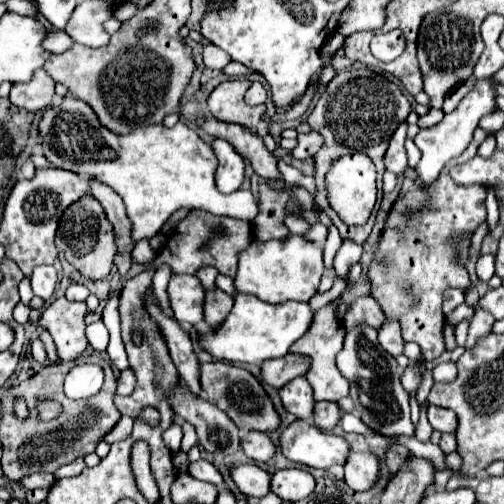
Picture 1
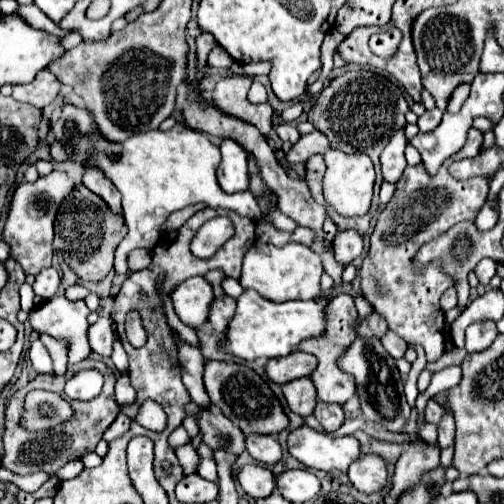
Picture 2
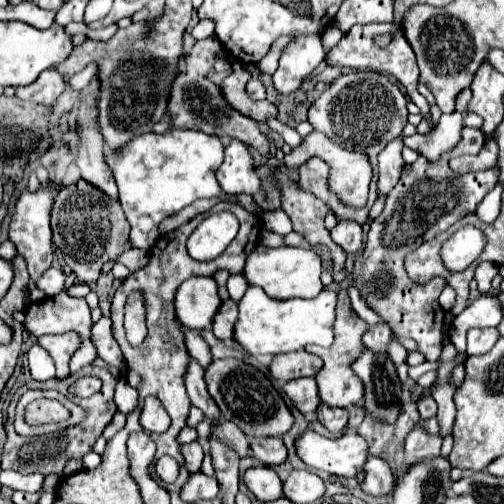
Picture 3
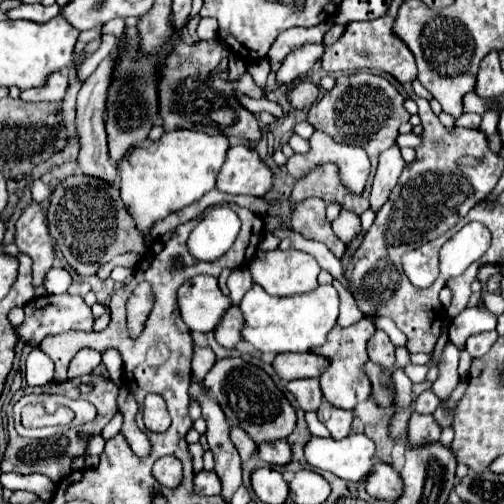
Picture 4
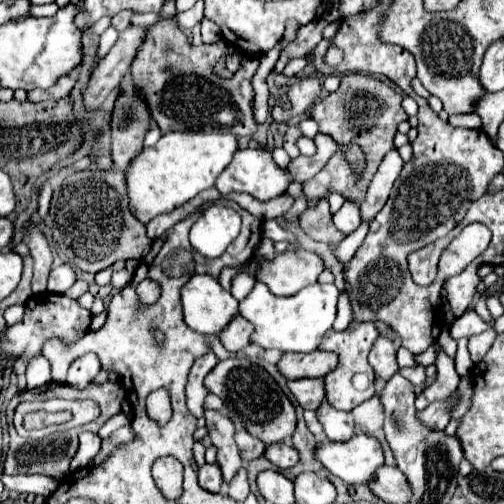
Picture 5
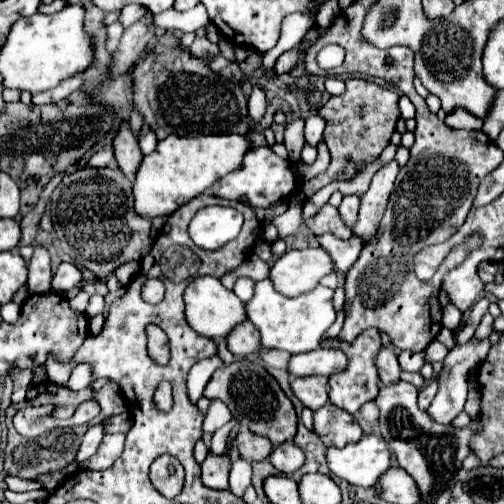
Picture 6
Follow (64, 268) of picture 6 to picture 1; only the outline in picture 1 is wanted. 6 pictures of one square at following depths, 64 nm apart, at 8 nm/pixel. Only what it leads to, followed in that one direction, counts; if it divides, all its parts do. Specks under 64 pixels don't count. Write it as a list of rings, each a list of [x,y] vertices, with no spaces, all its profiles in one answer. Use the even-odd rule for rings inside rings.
[[[40,266],[40,268],[34,268],[32,272],[32,290],[36,296],[48,300],[56,288],[56,268],[54,266]]]

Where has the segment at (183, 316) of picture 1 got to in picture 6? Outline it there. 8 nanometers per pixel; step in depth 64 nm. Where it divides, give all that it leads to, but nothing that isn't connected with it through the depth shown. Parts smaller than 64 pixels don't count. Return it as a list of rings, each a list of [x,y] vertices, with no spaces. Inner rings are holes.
[[[196,276],[184,292],[184,304],[186,304],[186,320],[190,328],[202,336],[214,338],[215,342],[219,342],[220,338],[226,338],[226,334],[246,318],[244,302],[240,302],[240,298],[232,290],[226,290],[220,284],[220,280],[212,276]]]

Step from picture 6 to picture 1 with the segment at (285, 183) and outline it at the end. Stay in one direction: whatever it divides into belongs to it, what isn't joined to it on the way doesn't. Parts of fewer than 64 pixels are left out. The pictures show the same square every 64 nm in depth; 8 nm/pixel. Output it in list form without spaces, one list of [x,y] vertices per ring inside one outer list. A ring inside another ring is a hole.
[[[212,140],[212,150],[218,158],[218,170],[216,170],[216,188],[220,192],[234,192],[240,188],[244,180],[244,160],[240,154],[234,152],[234,148],[224,140]]]

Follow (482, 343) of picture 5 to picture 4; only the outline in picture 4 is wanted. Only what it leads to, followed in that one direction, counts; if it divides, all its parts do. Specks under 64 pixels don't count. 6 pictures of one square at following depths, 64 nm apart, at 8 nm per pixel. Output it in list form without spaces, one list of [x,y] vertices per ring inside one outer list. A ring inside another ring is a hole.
[[[496,330],[470,336],[466,341],[466,350],[472,354],[472,356],[484,356],[484,354],[492,348],[492,344],[496,342],[496,338],[498,338],[498,332],[496,332]],[[474,352],[480,352],[480,354],[474,354]]]

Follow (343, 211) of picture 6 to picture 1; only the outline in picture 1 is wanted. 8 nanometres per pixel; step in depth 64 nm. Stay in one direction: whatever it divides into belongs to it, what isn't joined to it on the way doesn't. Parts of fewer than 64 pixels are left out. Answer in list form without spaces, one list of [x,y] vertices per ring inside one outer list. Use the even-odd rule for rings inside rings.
[[[344,240],[342,242],[342,248],[338,250],[336,258],[334,258],[334,270],[336,270],[336,276],[342,278],[348,286],[352,284],[348,274],[350,274],[350,268],[360,260],[360,254],[362,254],[362,246],[350,242],[350,240]]]

